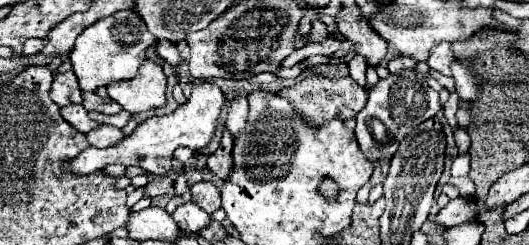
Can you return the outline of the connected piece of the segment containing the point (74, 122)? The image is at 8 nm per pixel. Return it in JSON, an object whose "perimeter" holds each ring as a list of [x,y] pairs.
{"perimeter":[[[69,104],[69,106],[61,108],[61,116],[65,122],[69,122],[79,132],[89,132],[89,128],[97,126],[97,122],[93,122],[89,118],[89,114],[85,112],[83,104]]]}

